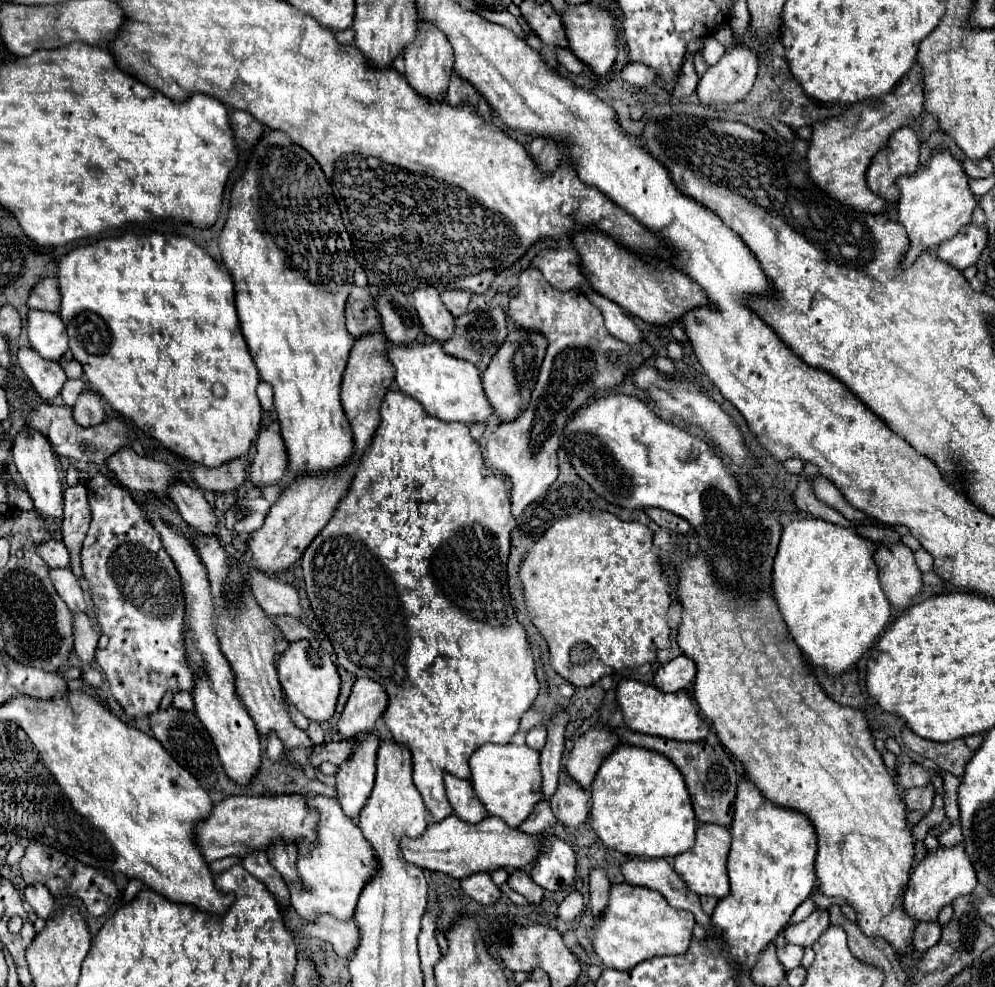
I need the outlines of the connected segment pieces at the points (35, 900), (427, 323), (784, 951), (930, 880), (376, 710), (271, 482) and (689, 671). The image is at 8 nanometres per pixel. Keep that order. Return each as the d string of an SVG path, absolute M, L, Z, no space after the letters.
M28 884L28 886L24 886L22 894L40 918L46 920L54 912L54 898L44 884Z
M430 286L416 288L412 298L422 322L422 330L436 340L448 340L454 334L454 316L442 304L440 292Z
M786 944L782 948L776 948L776 954L778 954L778 960L782 962L782 966L786 970L792 970L792 968L800 966L800 960L802 960L802 948L800 946Z
M940 846L938 850L928 852L928 856L914 868L908 880L908 890L904 894L904 910L916 922L936 922L940 910L944 906L950 906L958 896L972 894L976 888L976 882L978 880L976 880L974 868L964 848L962 846L954 846L954 848Z
M358 678L352 686L350 698L338 720L338 736L354 738L360 734L368 734L378 716L386 710L388 698L384 688L368 678Z
M272 416L274 424L262 430L262 436L256 440L256 456L250 462L250 482L258 488L276 486L288 468L288 452L280 436L278 420Z
M678 656L670 662L666 662L662 668L658 668L654 676L654 686L662 692L680 692L686 690L696 676L696 666L690 658Z

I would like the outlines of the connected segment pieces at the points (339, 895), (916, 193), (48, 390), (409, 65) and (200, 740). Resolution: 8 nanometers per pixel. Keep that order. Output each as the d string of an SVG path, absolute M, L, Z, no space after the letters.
M308 794L306 804L310 810L318 812L316 840L298 840L296 844L298 880L302 880L302 888L298 888L298 884L288 884L290 904L304 920L312 920L316 914L324 912L340 920L350 920L358 902L358 894L376 868L374 850L362 838L360 828L344 816L340 804L334 798L322 794Z
M948 150L934 154L914 174L898 178L896 186L900 190L900 200L896 206L896 216L898 216L896 220L906 228L908 238L910 238L910 246L902 258L902 268L910 268L922 252L932 250L938 244L950 240L956 232L960 232L962 226L970 224L976 198L968 188L968 178L960 162L954 160Z
M20 348L18 362L20 362L20 368L24 370L24 374L28 376L28 380L32 382L34 390L46 402L54 400L60 394L60 390L66 382L66 374L64 374L60 362L46 360L46 358L38 356L32 348Z
M422 22L418 26L416 40L410 44L410 48L404 50L404 60L406 60L406 80L410 82L410 86L426 100L442 102L446 98L446 90L452 78L452 66L454 66L454 52L446 36L432 24Z
M166 708L166 710L158 710L154 714L150 714L150 728L156 736L156 740L172 754L172 758L186 768L196 780L204 782L206 786L212 786L218 778L218 772L222 770L220 758L216 754L216 746L210 738L210 734L206 732L206 728L202 726L202 722L198 720L198 716L194 712L184 712L178 708Z

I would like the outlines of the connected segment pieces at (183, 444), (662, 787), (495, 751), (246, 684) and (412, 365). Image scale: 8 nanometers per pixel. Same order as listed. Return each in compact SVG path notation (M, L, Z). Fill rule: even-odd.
M148 232L148 234L122 234L112 240L98 240L94 244L78 246L68 254L64 254L58 262L58 288L62 296L58 314L66 324L70 336L70 352L74 354L74 360L82 364L84 376L92 384L92 388L98 390L112 404L116 412L120 412L124 418L130 418L146 436L158 440L164 448L168 448L176 456L204 466L220 466L222 462L248 454L248 448L256 438L262 416L262 408L256 398L256 386L260 380L258 370L250 356L248 344L242 336L240 320L236 316L234 282L230 274L222 270L218 262L212 256L208 256L192 238L178 234Z
M618 746L600 766L590 786L590 824L600 840L622 854L668 858L694 844L696 818L678 768L662 754Z
M484 744L470 756L470 782L474 786L474 792L476 792L478 800L484 804L484 808L486 808L486 812L490 816L498 816L510 828L518 828L530 816L534 804L542 800L540 798L540 782L542 782L540 754L536 750L530 750L528 746L514 746L514 744L494 746L494 744Z
M198 532L198 544L196 544L202 562L208 570L208 578L210 578L210 586L212 586L212 596L214 596L214 606L216 606L216 634L220 640L220 648L224 652L224 656L228 658L234 674L236 674L236 686L238 686L238 696L242 700L242 704L246 706L248 714L252 716L258 732L262 736L270 736L276 734L282 744L284 744L284 760L288 762L288 752L294 748L314 748L316 744L310 740L306 730L300 730L288 712L286 700L284 700L284 692L280 688L278 676L276 676L276 664L274 664L274 656L276 656L276 632L272 628L272 618L262 612L262 608L254 602L252 592L244 592L242 604L234 610L228 610L228 604L224 602L224 580L228 576L228 570L232 566L232 562L228 560L228 554L224 552L224 548L220 546L216 536L208 536L208 534L200 534Z
M390 344L388 360L396 370L396 384L402 394L418 400L424 410L442 422L484 422L492 416L492 408L484 396L480 372L474 364L448 356L440 344Z

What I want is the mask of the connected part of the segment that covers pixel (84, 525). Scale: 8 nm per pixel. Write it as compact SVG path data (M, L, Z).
M76 484L66 488L64 492L64 520L62 520L62 532L64 532L64 544L70 548L72 556L72 572L80 578L80 548L82 540L88 532L92 514L88 508L88 492L84 484Z

